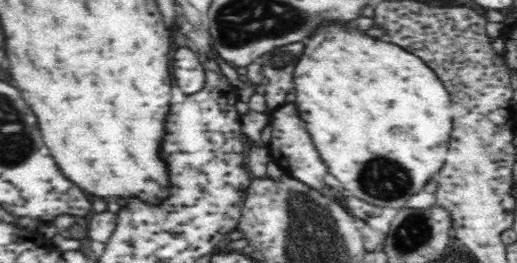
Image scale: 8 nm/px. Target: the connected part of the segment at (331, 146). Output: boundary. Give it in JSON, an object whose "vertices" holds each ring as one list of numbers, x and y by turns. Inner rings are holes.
{"vertices":[[323,28,319,34,315,34,311,40,305,40,307,48,305,48,305,54,301,56,299,64,297,64,297,70,295,70,295,88,297,88,297,98,295,98,295,104,299,106,299,114,301,118,305,120,307,124,307,130,315,142,315,148,319,150,323,162,327,164,329,172,341,182,343,188,347,188,353,196,369,202,369,204,375,204,379,208,405,208,407,200,411,196,415,196,418,192,421,192,429,180,436,178,439,170,443,164,445,164,445,158,441,158,443,154,447,154,449,150,450,133,453,131,453,122,455,122,455,112,453,112,452,101,448,90,444,88,442,80,433,72,432,68,428,65,425,66,420,57,413,56,405,50,401,50,399,46,395,44,387,44,387,42,379,42,379,40,373,40,373,38,367,38,365,34,361,32,345,32,343,28]]}

